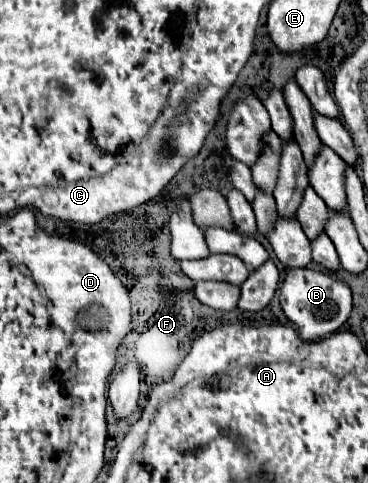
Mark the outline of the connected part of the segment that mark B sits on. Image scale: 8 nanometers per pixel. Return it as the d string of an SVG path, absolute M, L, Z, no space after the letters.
M289 268L281 284L281 308L297 324L303 340L319 340L339 330L351 314L351 288L331 272L311 268Z

